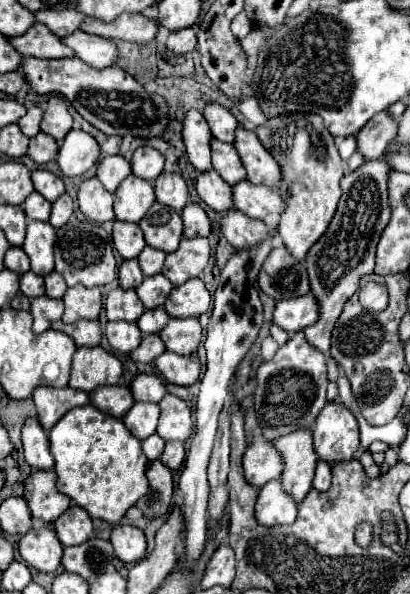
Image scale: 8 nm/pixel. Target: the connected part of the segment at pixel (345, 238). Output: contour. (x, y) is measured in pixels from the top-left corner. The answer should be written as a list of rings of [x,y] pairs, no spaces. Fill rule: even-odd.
[[[371,160],[363,162],[357,170],[349,172],[341,180],[341,202],[331,220],[329,230],[325,236],[309,250],[305,264],[309,272],[309,282],[313,294],[319,298],[323,306],[323,314],[315,326],[303,330],[307,342],[317,348],[319,352],[327,354],[331,346],[331,330],[343,310],[343,304],[359,290],[359,280],[365,274],[373,272],[375,266],[375,246],[383,228],[391,218],[391,208],[387,200],[387,174],[391,168],[385,160]]]

